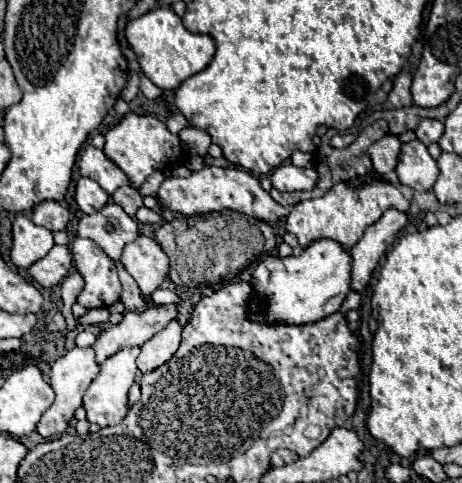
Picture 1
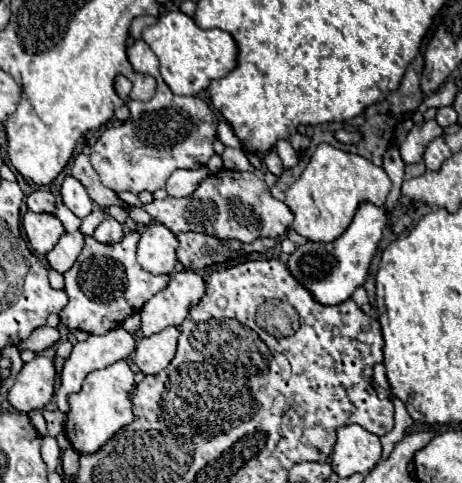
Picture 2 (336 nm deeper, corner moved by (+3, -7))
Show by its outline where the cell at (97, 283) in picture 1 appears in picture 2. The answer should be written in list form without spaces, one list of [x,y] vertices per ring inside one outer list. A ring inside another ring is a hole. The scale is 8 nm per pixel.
[[[128,231],[120,243],[108,245],[100,243],[94,237],[86,237],[86,245],[74,265],[64,273],[70,301],[60,311],[60,323],[66,329],[82,329],[86,333],[104,335],[124,323],[124,319],[132,313],[138,313],[144,303],[158,291],[162,291],[170,277],[168,275],[152,275],[144,271],[136,261],[136,245],[140,241],[138,231]]]

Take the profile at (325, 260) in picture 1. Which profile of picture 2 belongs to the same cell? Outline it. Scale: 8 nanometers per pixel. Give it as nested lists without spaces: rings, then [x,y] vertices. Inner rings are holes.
[[[362,203],[350,223],[350,227],[332,243],[314,243],[306,241],[288,257],[290,273],[312,291],[316,301],[322,305],[338,305],[346,301],[360,285],[364,285],[370,261],[376,253],[376,247],[382,239],[382,233],[390,217],[386,207],[376,207],[374,203]]]

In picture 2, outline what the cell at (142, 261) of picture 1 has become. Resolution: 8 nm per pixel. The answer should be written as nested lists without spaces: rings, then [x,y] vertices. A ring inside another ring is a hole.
[[[152,223],[138,243],[138,263],[150,273],[172,273],[176,267],[176,235],[162,223]]]

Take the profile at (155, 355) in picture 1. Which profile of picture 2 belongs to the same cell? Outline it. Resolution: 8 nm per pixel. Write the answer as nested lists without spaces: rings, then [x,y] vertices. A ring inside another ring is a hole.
[[[166,327],[156,335],[142,337],[134,351],[134,363],[138,365],[138,369],[146,375],[160,373],[174,359],[176,339],[178,339],[176,327]]]

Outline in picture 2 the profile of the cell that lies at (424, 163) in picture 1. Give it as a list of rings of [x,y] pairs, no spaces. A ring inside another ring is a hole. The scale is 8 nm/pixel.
[[[436,119],[424,121],[420,125],[414,125],[406,137],[406,141],[400,145],[400,155],[404,163],[420,163],[426,145],[436,139],[438,135],[442,135],[442,127],[436,123]]]

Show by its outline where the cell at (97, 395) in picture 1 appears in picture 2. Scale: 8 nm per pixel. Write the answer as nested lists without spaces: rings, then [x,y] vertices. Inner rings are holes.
[[[124,359],[86,375],[82,389],[68,399],[70,411],[66,413],[66,423],[64,423],[66,437],[78,453],[96,453],[118,429],[132,423],[134,385],[136,385],[134,373],[130,371]]]

